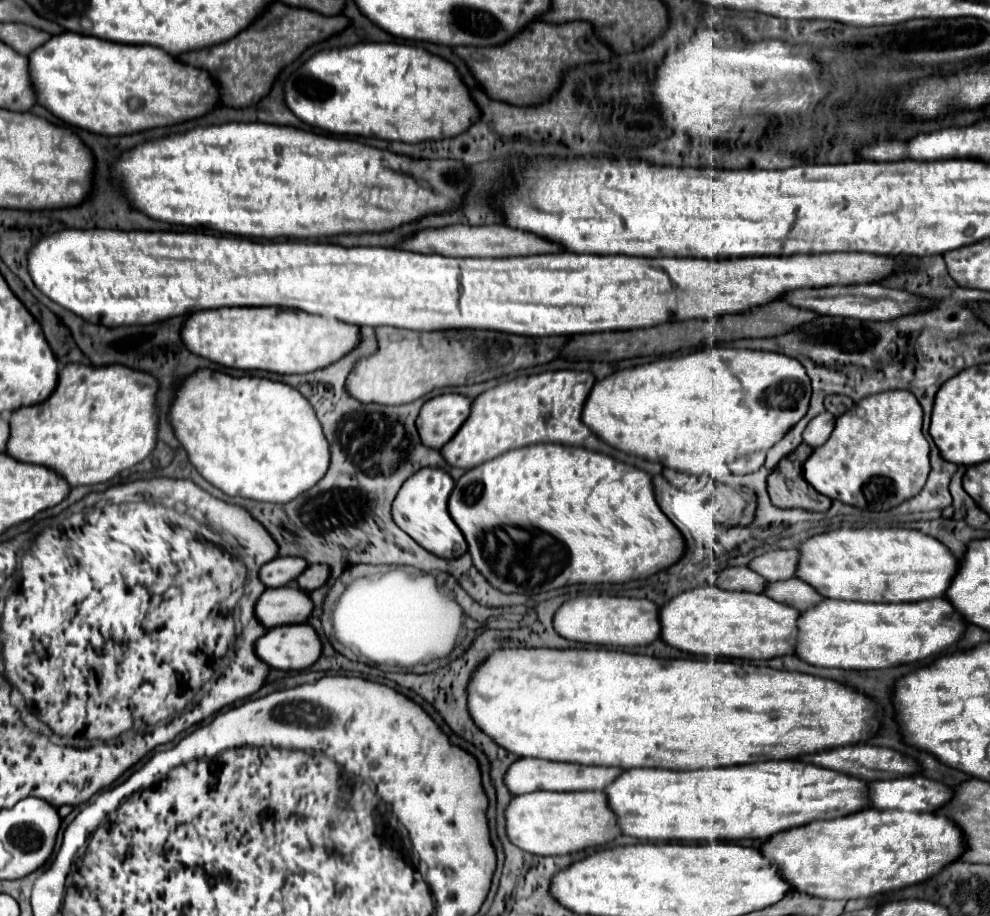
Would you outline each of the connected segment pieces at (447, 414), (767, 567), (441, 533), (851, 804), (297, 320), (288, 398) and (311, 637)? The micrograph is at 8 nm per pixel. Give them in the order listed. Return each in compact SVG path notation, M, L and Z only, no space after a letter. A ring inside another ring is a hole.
M442 394L428 400L416 420L424 446L442 448L464 424L470 414L472 398L460 394Z
M772 550L764 556L758 556L750 562L750 568L756 570L760 576L764 576L768 582L788 580L796 576L798 570L798 550Z
M422 468L402 484L392 504L392 520L398 524L398 528L402 528L424 550L440 558L458 558L468 550L460 528L450 520L448 514L448 496L452 488L454 480L448 472L440 468Z
M770 760L726 768L700 768L688 772L664 768L632 768L622 772L604 792L608 796L610 808L618 816L618 826L622 834L640 840L662 842L722 842L744 838L770 838L778 832L798 828L814 820L830 820L868 808L868 782L802 760Z
M218 308L218 310L200 310L188 318L182 326L182 340L194 354L208 358L216 364L238 368L238 370L266 370L276 374L304 374L316 372L340 360L360 342L360 326L344 324L330 316L316 316L302 310L286 308Z
M198 368L182 378L168 410L174 436L188 454L188 462L204 480L228 496L286 504L316 484L330 466L330 448L310 402L296 388L258 376L230 376Z
M310 624L270 628L256 642L260 660L278 670L310 668L322 654L322 640Z

